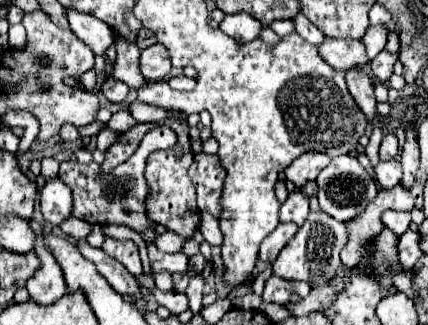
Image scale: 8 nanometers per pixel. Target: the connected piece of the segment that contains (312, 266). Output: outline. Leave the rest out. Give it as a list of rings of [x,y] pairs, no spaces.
[[[310,212],[302,228],[294,234],[290,244],[282,248],[278,260],[272,264],[272,272],[284,280],[304,280],[310,286],[324,284],[340,268],[340,252],[346,246],[346,224],[334,220],[326,212]]]

